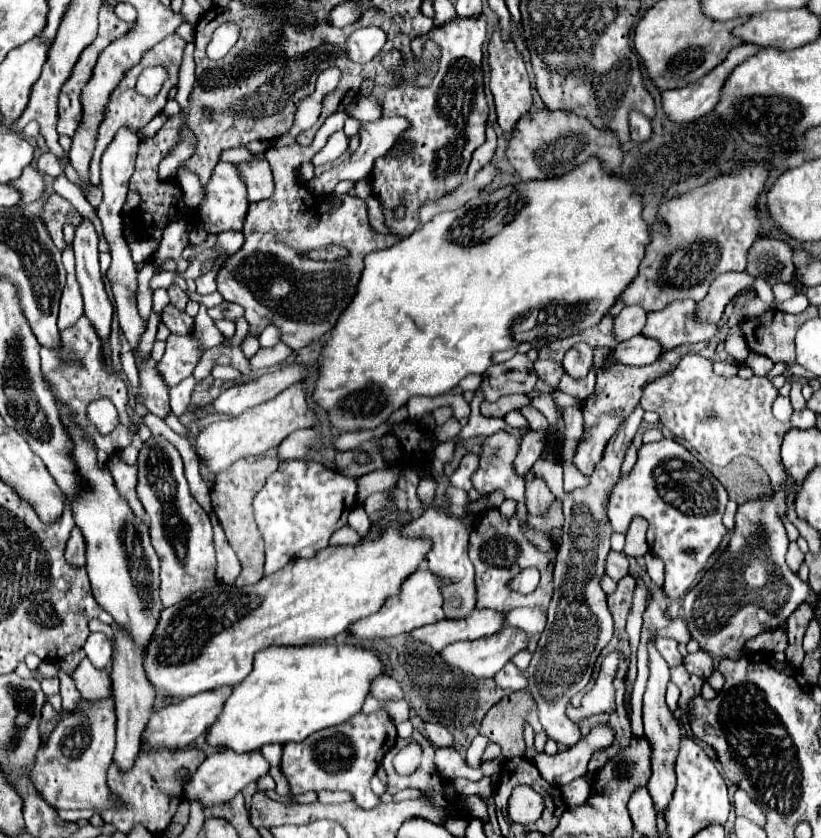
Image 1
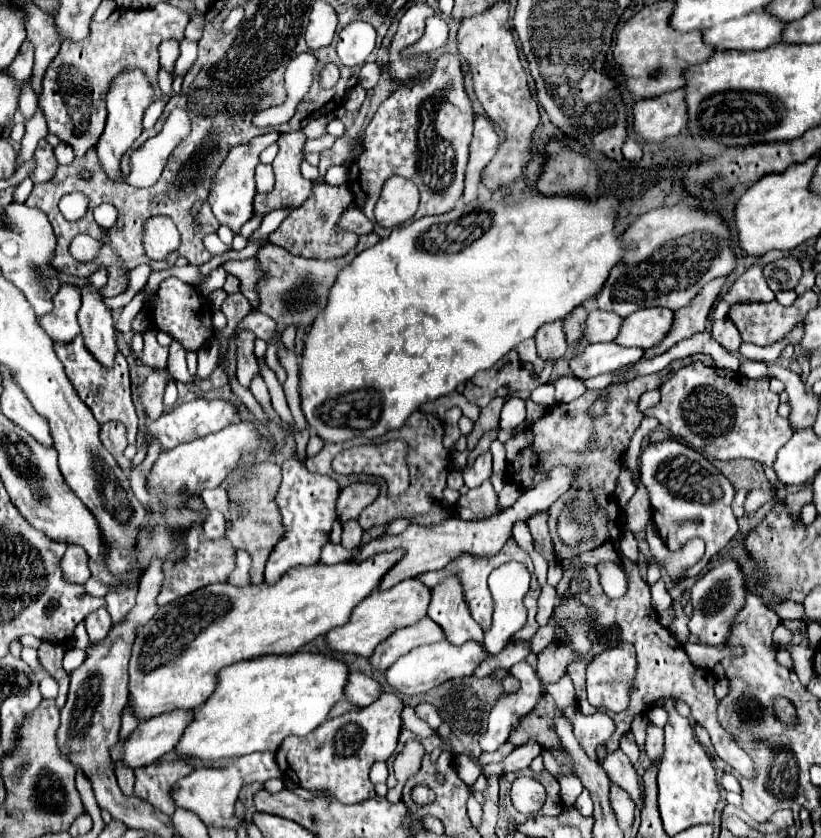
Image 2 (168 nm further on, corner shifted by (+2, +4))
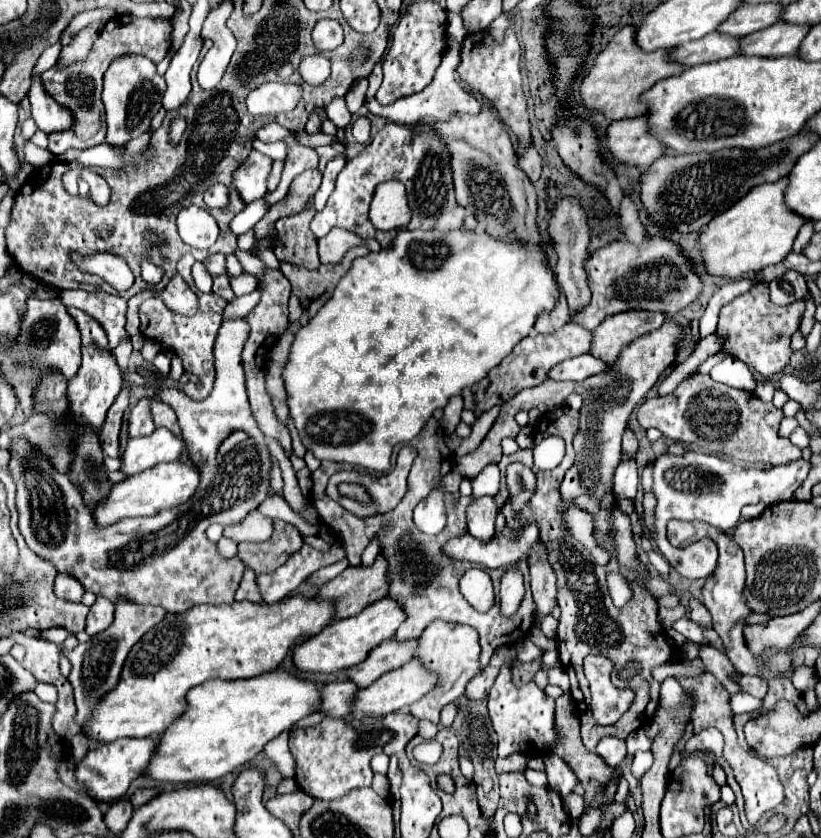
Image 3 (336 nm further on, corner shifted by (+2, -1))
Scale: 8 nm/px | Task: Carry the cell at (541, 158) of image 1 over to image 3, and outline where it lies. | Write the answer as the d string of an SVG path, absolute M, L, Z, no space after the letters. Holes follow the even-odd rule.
M573 197L561 199L557 209L553 211L553 217L551 217L551 223L549 223L549 235L551 235L551 241L555 243L553 251L555 251L555 261L557 261L555 263L557 283L567 295L571 313L575 313L575 311L579 311L579 307L585 307L589 303L589 297L591 297L591 291L589 291L587 279L585 279L585 269L583 269L583 263L589 257L587 255L589 225L587 225L585 211L583 211L583 207L579 205L577 199L573 199Z

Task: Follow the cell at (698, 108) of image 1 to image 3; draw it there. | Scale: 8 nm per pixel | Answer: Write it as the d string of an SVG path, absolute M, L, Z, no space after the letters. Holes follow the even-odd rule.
M643 117L611 123L605 131L605 145L613 159L639 169L647 169L663 155L663 147L659 147L659 143L647 135Z

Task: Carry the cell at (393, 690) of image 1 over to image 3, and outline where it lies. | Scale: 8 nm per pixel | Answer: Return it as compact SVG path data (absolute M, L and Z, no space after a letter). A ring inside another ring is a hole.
M347 681L339 683L325 683L319 693L321 693L321 707L319 711L325 713L327 717L345 717L351 711L351 695L355 695L355 687Z

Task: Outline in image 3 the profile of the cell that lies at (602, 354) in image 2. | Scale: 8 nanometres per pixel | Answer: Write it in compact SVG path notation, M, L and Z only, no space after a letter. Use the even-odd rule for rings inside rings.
M585 353L579 357L565 359L563 363L557 363L549 369L547 377L553 381L583 381L591 375L599 375L601 371L607 371L609 365L605 365L601 359L595 359L593 355Z

